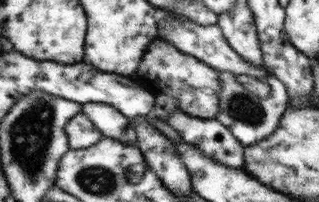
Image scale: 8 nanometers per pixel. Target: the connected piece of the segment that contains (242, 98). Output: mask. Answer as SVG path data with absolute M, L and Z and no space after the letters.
M217 71L222 91L218 93L220 107L218 115L214 119L222 123L224 127L227 127L229 132L243 147L266 140L267 137L276 132L281 114L283 114L287 107L287 95L283 83L273 74L266 71L266 82L270 90L269 97L263 99L252 94L241 81L238 81L238 75L229 71Z

